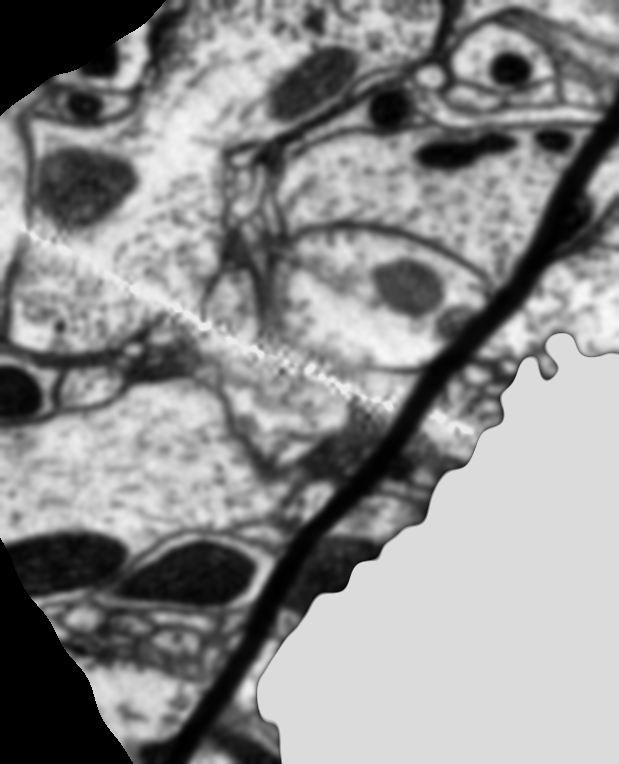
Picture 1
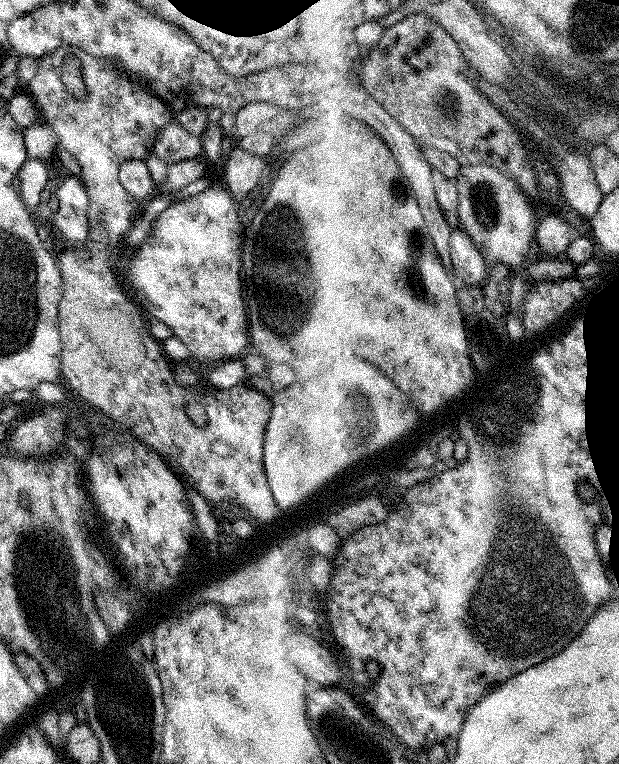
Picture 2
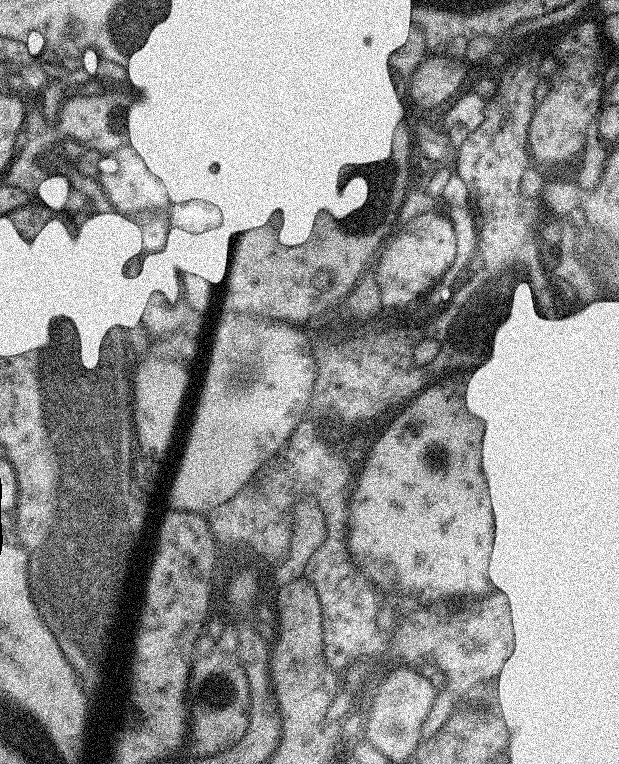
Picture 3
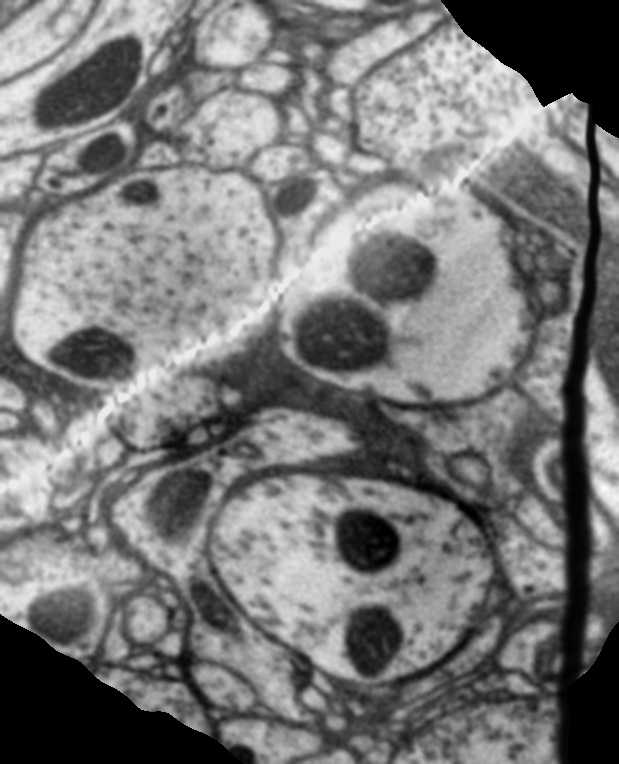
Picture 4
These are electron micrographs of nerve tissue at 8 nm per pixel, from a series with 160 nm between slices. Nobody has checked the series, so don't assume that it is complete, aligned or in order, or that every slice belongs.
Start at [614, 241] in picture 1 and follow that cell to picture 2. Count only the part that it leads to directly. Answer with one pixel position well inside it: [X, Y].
[243, 173]

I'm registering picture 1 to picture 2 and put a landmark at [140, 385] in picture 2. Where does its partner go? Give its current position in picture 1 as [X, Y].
[480, 421]

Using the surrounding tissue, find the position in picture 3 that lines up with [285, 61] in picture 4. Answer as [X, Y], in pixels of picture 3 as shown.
[74, 170]

